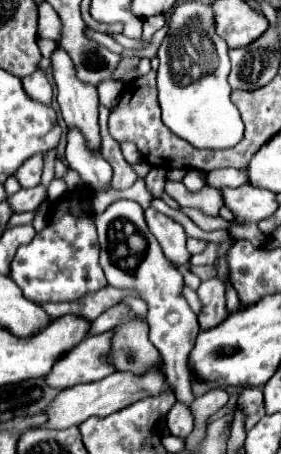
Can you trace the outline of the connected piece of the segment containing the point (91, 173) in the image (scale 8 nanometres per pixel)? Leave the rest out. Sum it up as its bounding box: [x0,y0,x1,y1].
[65,128,113,190]

